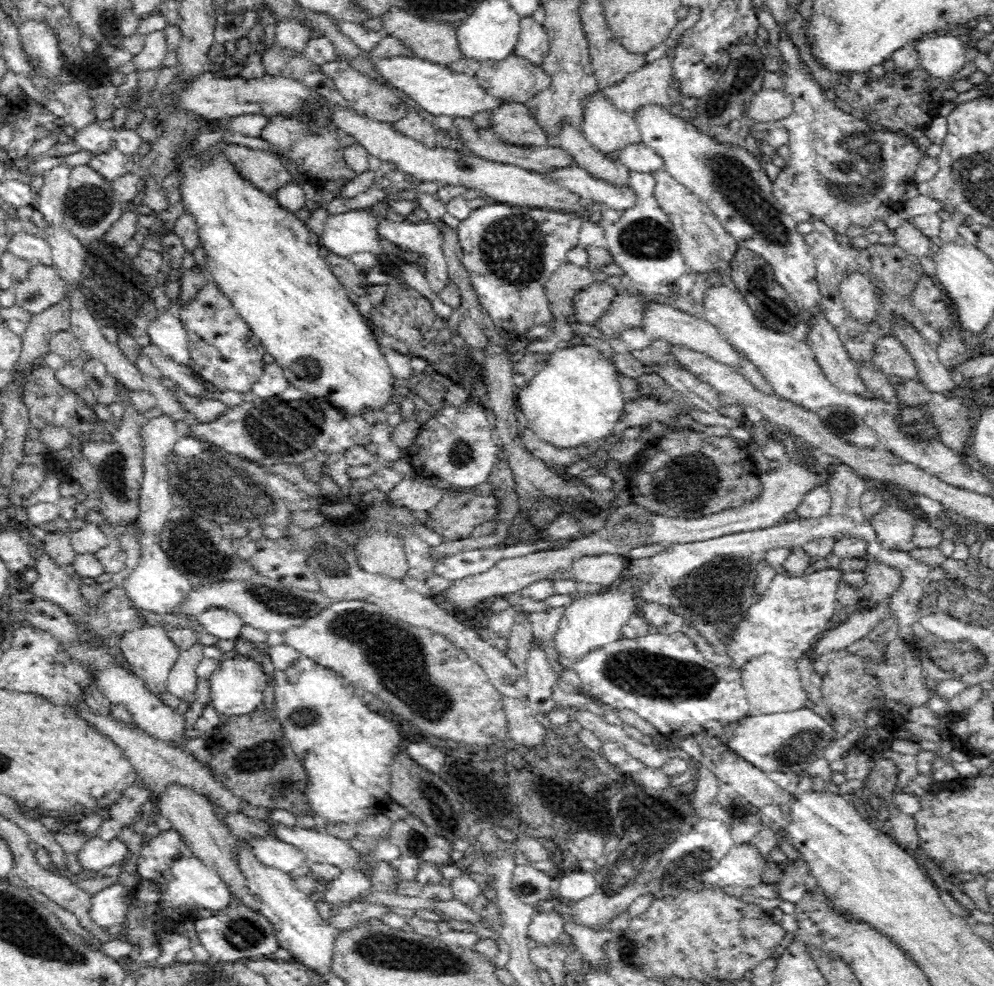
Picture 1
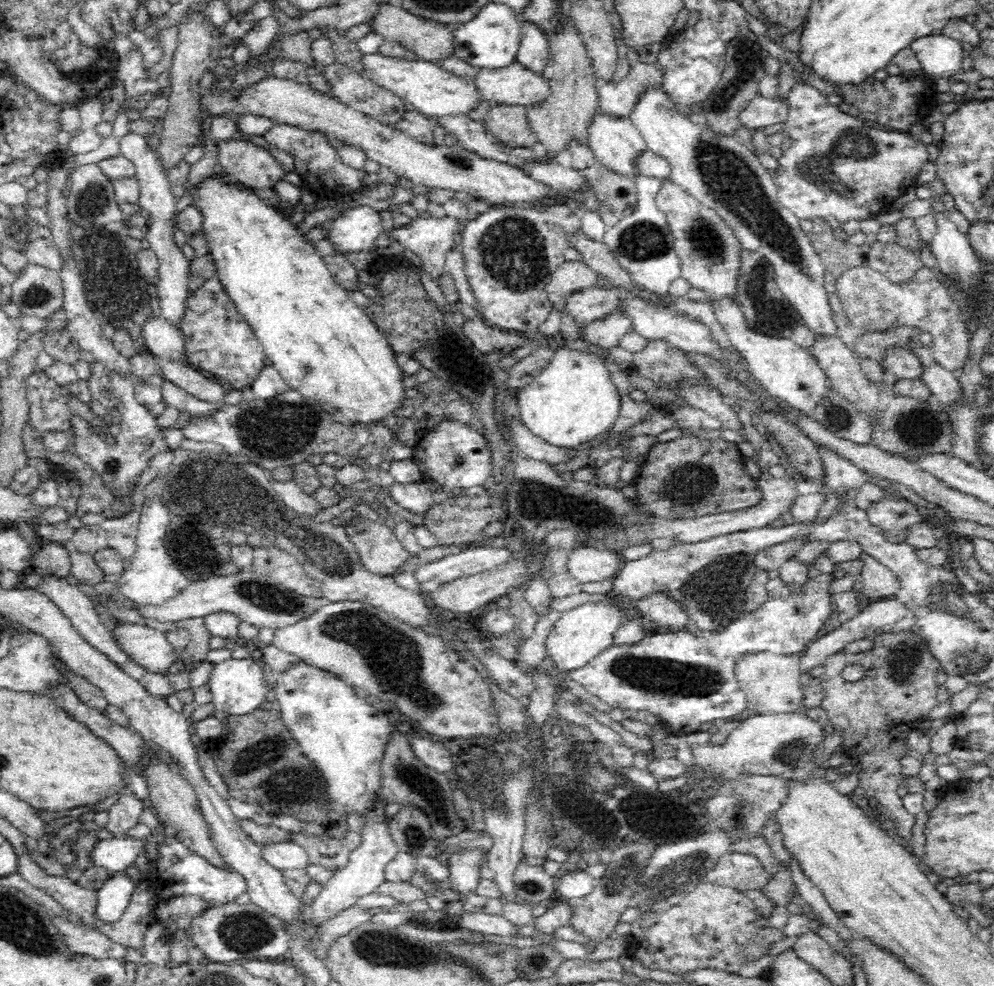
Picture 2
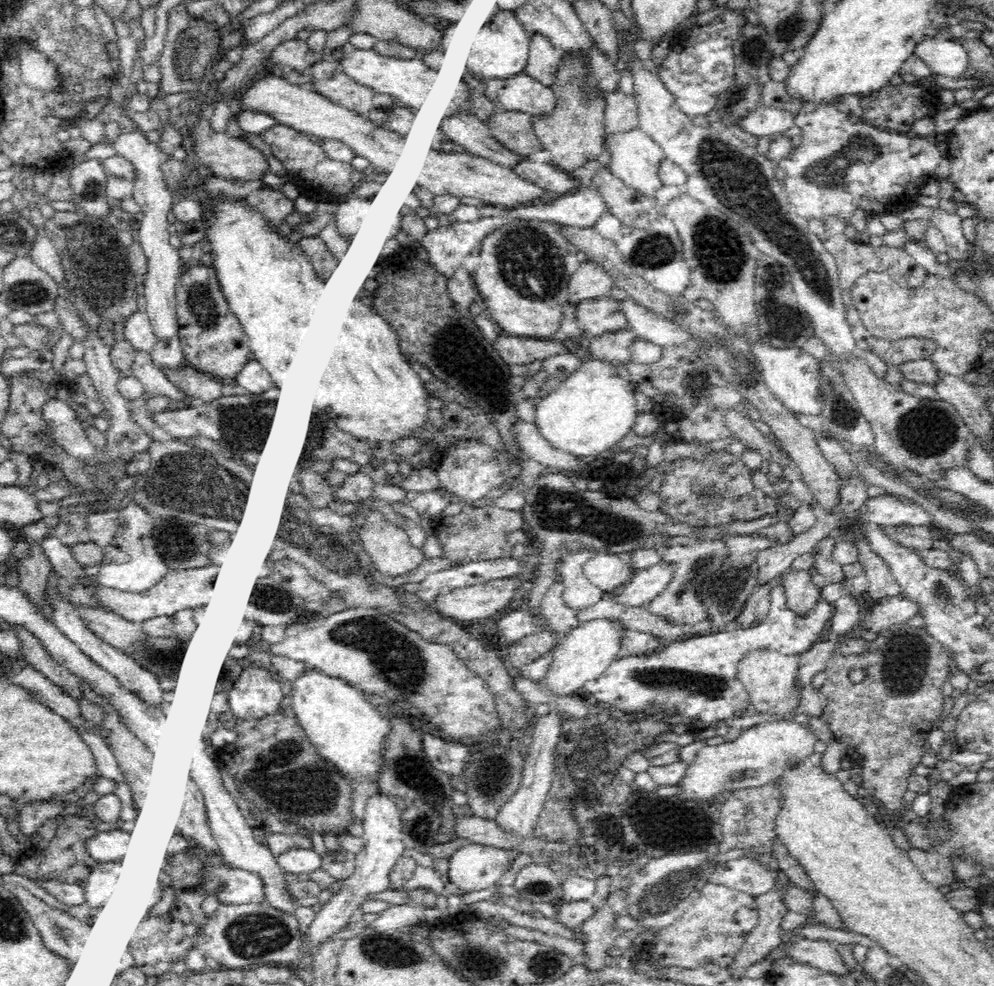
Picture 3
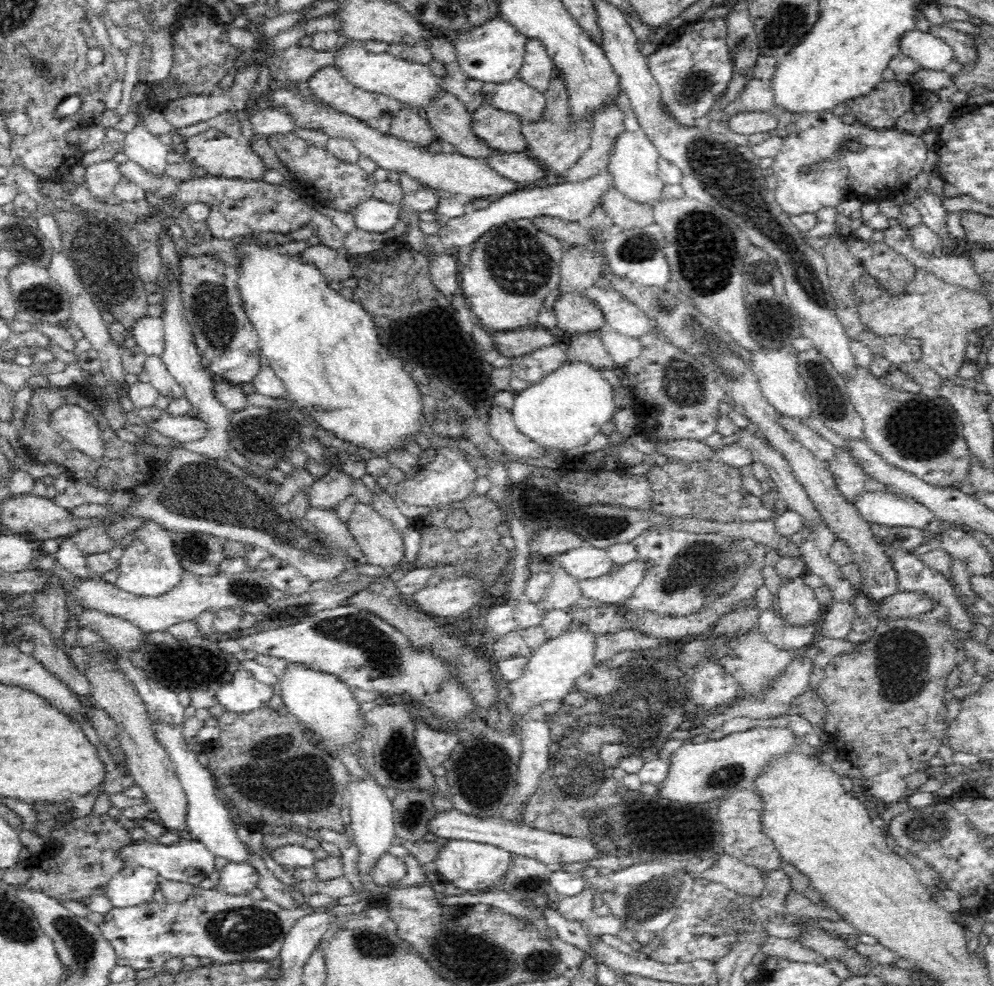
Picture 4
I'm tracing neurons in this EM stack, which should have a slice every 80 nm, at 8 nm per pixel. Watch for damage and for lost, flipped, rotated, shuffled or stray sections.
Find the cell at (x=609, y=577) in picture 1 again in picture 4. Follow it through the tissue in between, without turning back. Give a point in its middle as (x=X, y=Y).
(x=589, y=562)

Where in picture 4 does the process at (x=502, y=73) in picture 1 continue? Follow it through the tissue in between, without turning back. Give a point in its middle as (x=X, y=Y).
(x=516, y=97)

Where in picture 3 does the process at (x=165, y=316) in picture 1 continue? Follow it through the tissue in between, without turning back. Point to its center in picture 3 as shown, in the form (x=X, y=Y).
(x=139, y=332)

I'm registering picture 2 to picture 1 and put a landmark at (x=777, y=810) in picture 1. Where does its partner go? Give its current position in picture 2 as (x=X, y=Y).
(x=777, y=810)

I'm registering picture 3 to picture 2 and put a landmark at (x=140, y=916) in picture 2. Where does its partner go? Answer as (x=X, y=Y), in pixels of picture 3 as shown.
(x=155, y=922)

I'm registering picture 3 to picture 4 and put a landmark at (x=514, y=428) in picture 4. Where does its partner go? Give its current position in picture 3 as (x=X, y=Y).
(x=533, y=436)

